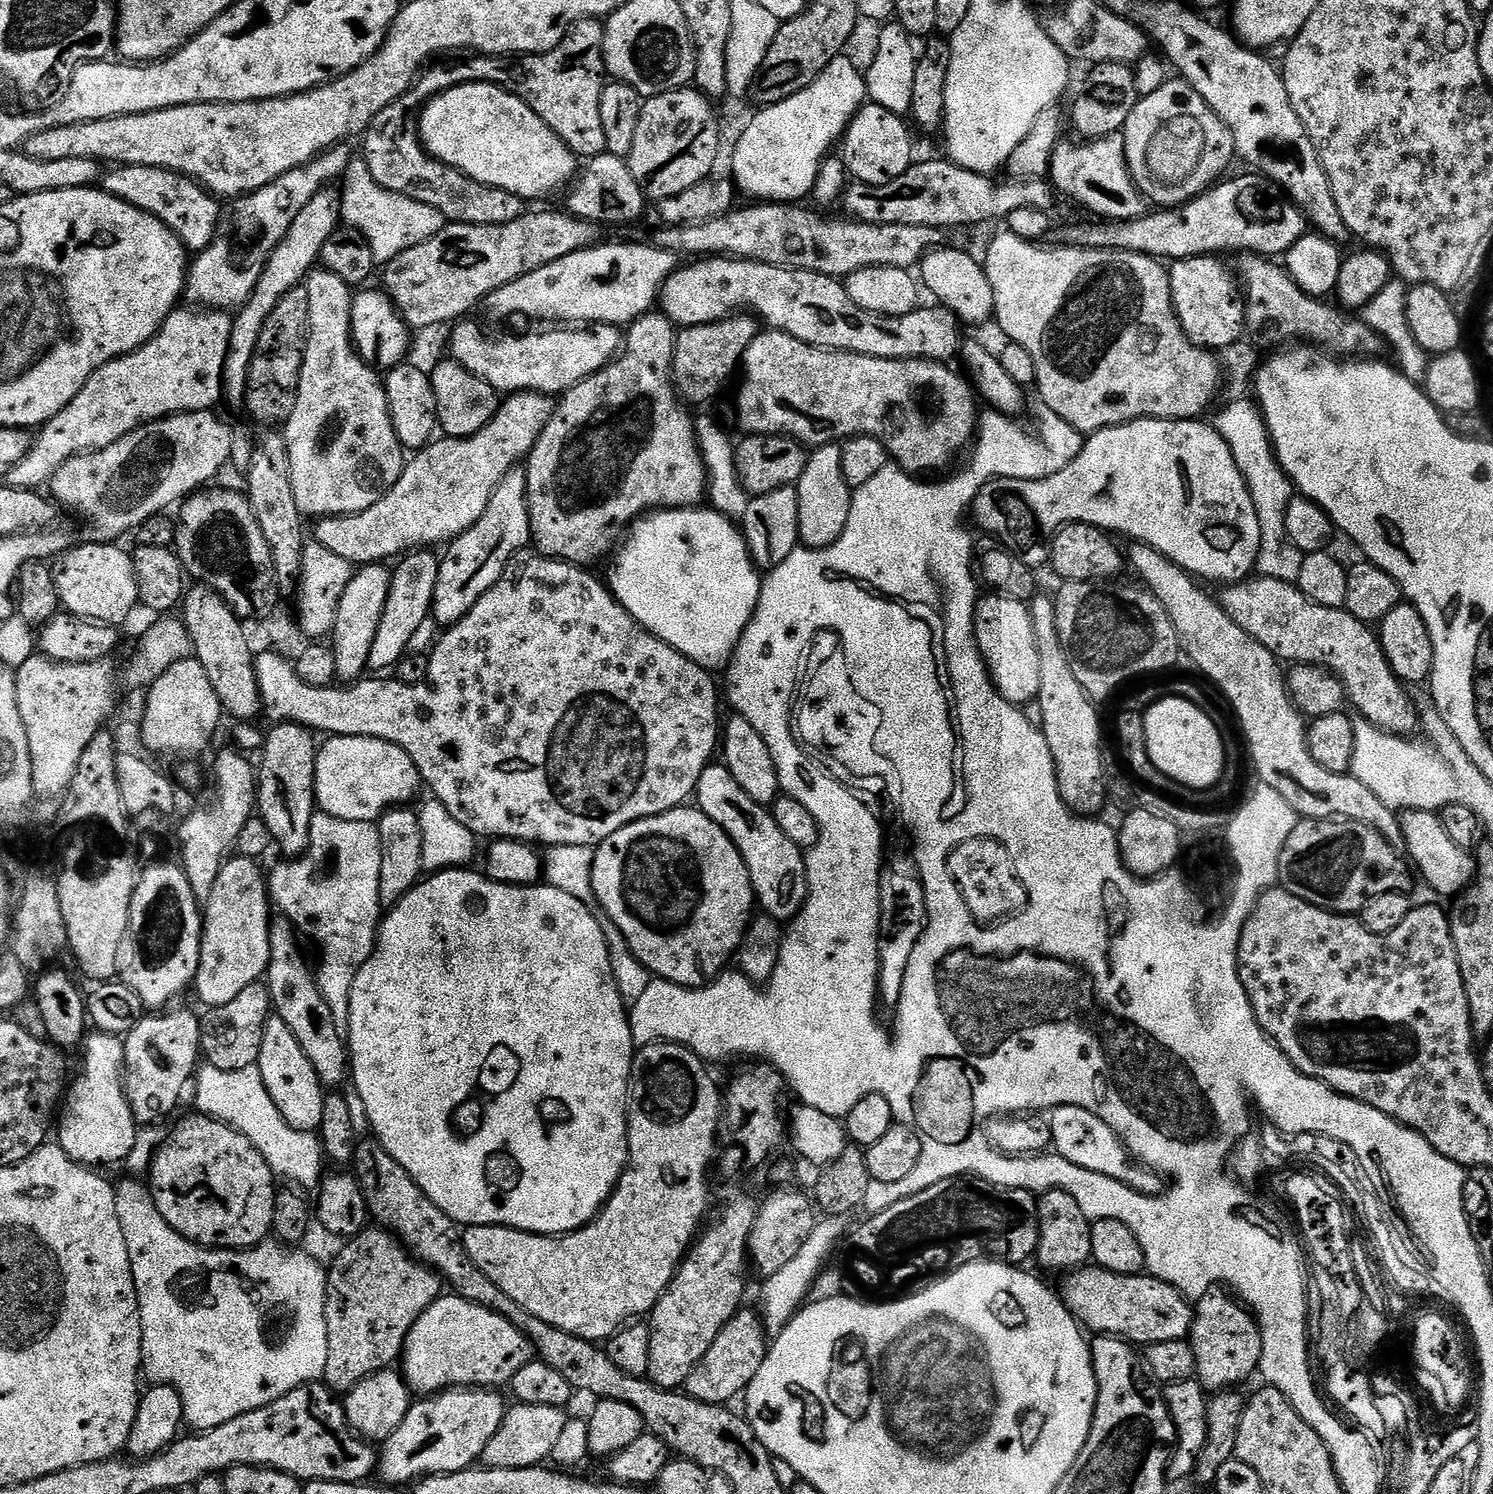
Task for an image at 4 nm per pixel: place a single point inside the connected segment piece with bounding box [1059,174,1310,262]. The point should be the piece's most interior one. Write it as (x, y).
(1250, 214)

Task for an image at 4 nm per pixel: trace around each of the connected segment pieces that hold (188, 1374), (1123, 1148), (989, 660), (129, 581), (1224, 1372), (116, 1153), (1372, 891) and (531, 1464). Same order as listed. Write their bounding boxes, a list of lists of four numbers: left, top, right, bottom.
[[123,1183,326,1433],[1018,1106,1132,1182],[976,594,1042,706],[55,542,140,625],[1190,1286,1262,1390],[58,1030,138,1166],[1279,819,1414,914],[482,1403,569,1470]]

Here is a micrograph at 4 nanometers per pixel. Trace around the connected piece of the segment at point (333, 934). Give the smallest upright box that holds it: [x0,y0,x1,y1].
[267,814,382,1034]

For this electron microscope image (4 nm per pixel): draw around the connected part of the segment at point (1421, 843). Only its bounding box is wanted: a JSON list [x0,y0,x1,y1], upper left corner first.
[1400,812,1476,898]

